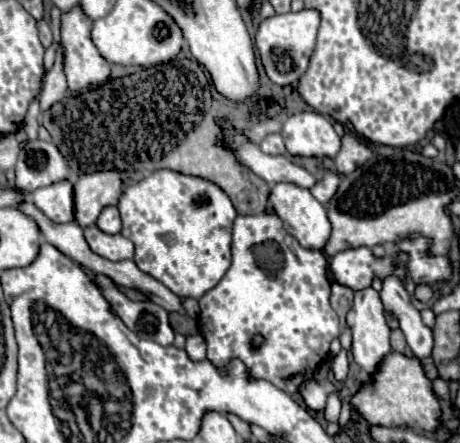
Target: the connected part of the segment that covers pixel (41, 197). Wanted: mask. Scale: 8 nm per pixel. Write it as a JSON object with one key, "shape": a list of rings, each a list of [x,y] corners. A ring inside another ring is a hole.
{"shape":[[[56,182],[52,186],[38,188],[30,198],[52,222],[74,220],[74,194],[70,182]]]}

